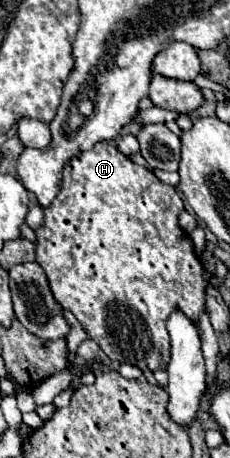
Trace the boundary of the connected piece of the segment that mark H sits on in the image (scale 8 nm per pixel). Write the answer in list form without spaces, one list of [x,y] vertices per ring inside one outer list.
[[[102,141],[96,143],[90,151],[82,151],[80,155],[76,155],[74,159],[70,159],[64,167],[64,179],[62,179],[62,189],[58,191],[54,203],[44,211],[44,225],[36,231],[38,243],[36,243],[36,261],[44,267],[46,277],[50,281],[50,289],[54,291],[54,297],[58,299],[58,303],[62,303],[64,309],[72,311],[74,317],[82,323],[84,331],[88,333],[88,337],[92,337],[100,349],[110,357],[116,359],[120,363],[130,363],[140,367],[142,371],[158,371],[158,369],[166,369],[168,359],[170,359],[170,337],[166,331],[166,321],[174,311],[182,311],[190,321],[198,323],[200,313],[204,311],[204,303],[206,303],[206,287],[208,287],[208,279],[204,277],[204,269],[200,263],[198,253],[194,251],[192,239],[188,237],[188,233],[178,225],[178,215],[184,209],[182,197],[176,191],[176,187],[164,185],[160,179],[154,177],[154,173],[146,167],[140,167],[136,163],[132,163],[126,155],[122,155],[112,141]]]

